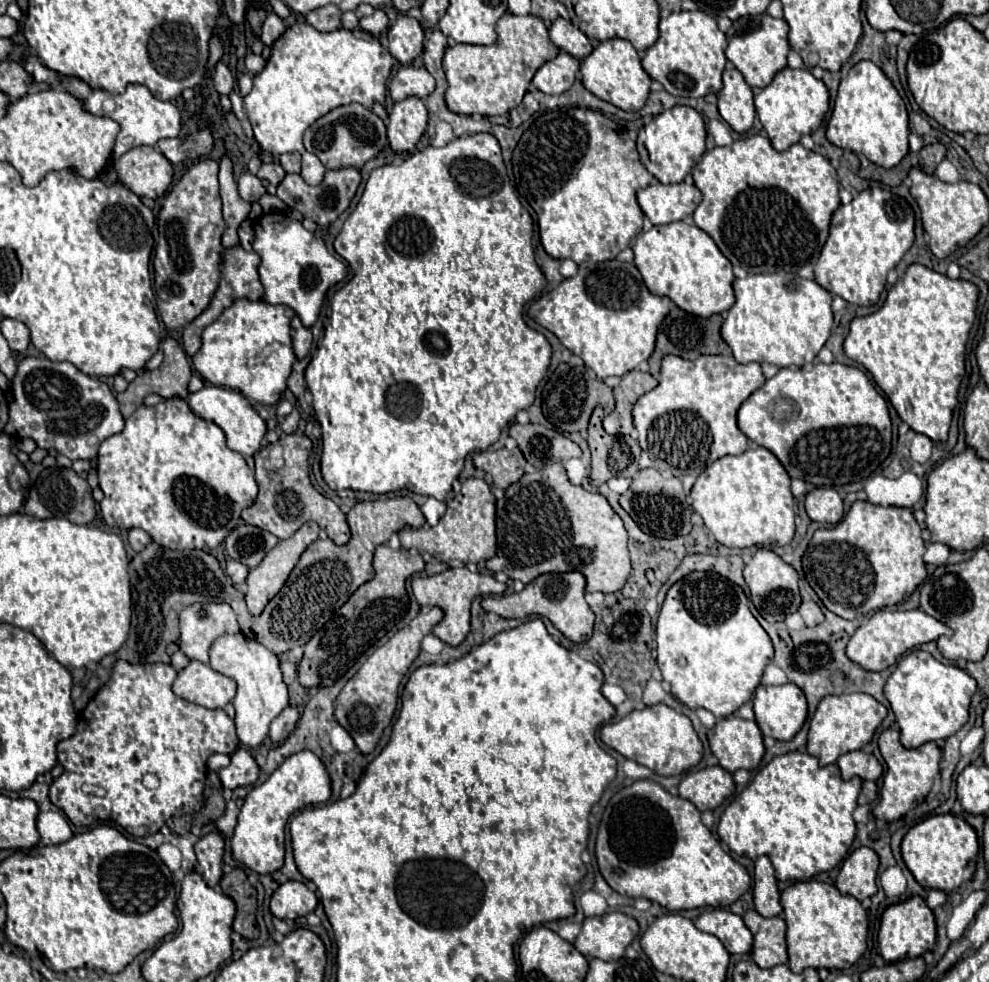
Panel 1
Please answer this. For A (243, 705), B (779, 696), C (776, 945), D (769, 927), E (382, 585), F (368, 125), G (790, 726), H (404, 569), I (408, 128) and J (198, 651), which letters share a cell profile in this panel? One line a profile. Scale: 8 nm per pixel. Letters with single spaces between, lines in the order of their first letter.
A
B G
C D
E H
F
I
J

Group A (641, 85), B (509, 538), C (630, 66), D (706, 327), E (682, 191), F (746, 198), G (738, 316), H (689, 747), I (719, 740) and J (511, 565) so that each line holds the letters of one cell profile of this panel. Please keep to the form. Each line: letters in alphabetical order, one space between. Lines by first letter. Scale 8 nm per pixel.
A C
B J
D
E
F
G
H
I

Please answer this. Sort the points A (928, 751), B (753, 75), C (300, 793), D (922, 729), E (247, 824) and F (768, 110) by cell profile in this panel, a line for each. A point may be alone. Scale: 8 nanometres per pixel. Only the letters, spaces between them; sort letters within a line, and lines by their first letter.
A
B
C E
D
F

